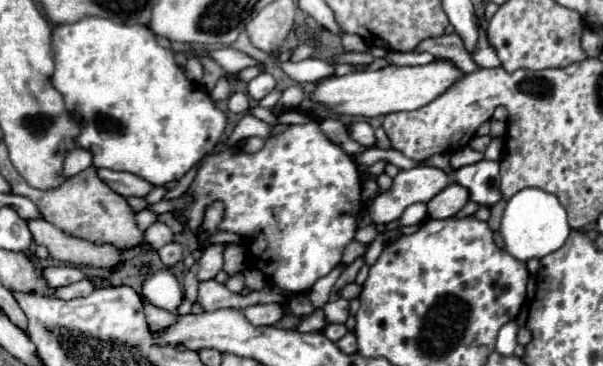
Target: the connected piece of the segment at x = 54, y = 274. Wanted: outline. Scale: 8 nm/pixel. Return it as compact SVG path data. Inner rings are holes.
M48 267L44 269L44 279L48 279L48 283L52 287L62 287L62 285L70 285L76 283L80 279L90 279L82 269L78 267Z

